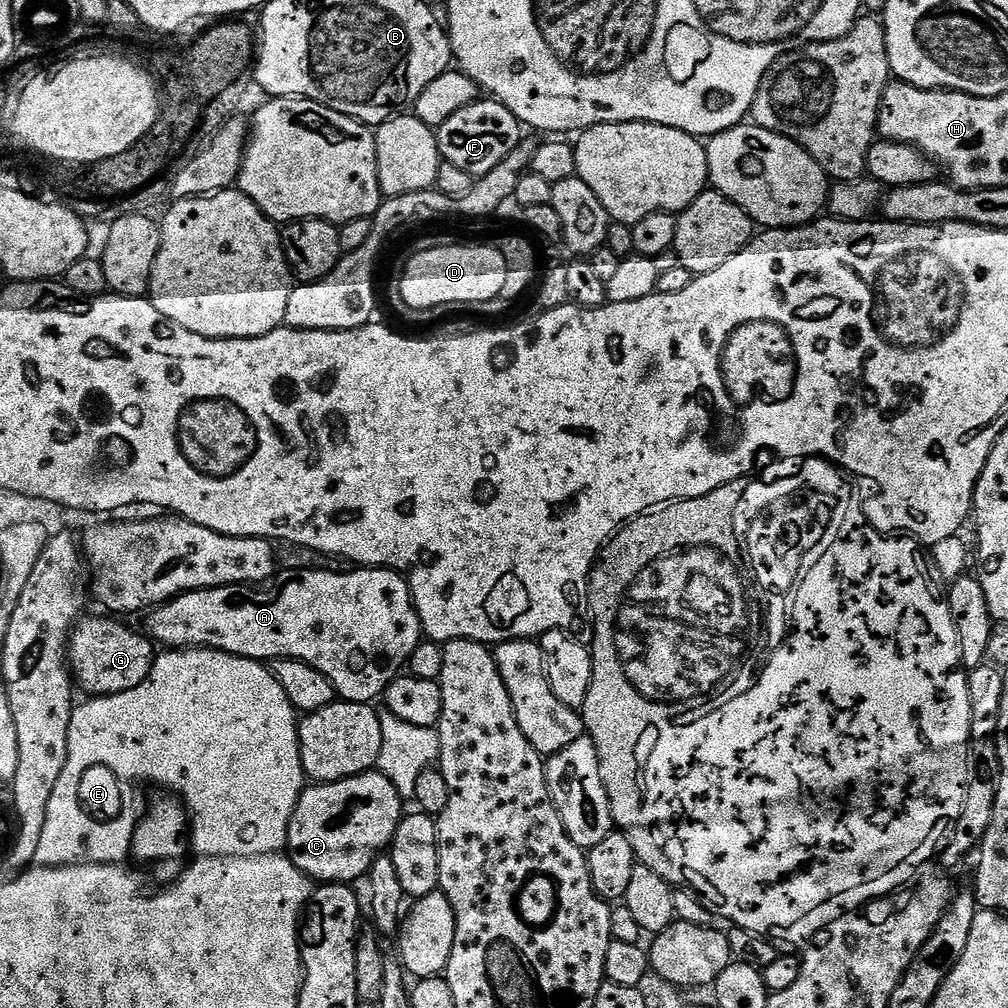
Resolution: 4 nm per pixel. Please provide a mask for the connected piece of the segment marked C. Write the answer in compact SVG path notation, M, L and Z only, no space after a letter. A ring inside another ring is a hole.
M378 770L363 772L333 784L317 784L305 787L298 806L290 818L288 827L288 854L294 866L308 875L313 882L351 885L352 880L367 877L370 866L391 845L400 821L405 815L405 801L398 794L394 782Z

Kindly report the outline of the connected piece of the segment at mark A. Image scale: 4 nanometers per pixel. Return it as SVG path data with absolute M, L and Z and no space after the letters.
M360 566L356 572L328 572L318 568L304 568L301 572L281 571L271 582L263 586L249 586L246 584L231 584L225 588L202 588L199 592L185 592L176 597L175 600L169 600L155 613L156 621L153 622L152 628L156 631L155 639L161 640L164 646L172 650L181 648L216 648L219 652L228 652L232 656L245 656L251 660L261 662L271 662L273 660L297 660L306 662L314 666L334 686L337 697L342 700L349 700L355 704L372 704L379 701L388 688L391 680L396 679L405 671L410 657L414 650L422 643L422 629L420 619L416 613L416 607L412 601L412 592L408 588L408 581L398 572L393 572L390 568L374 568L371 566Z

